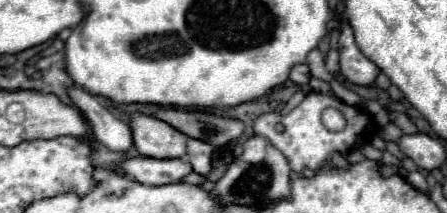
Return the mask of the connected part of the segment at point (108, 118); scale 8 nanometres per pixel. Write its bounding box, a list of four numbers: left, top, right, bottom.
[67,86,133,152]

